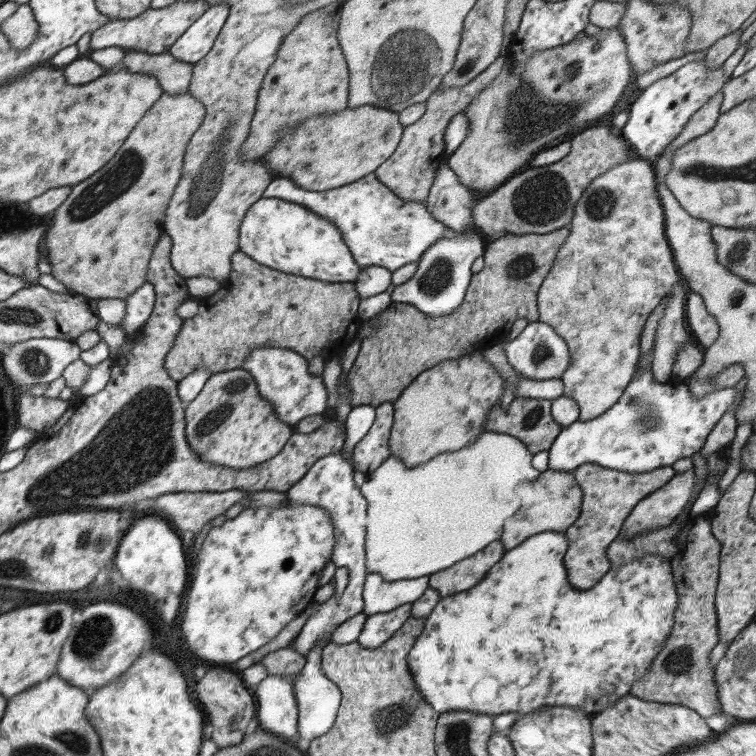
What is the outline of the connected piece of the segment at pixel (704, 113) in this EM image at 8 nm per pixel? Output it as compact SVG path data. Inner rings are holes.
M716 93L702 108L698 109L698 112L694 113L694 116L690 117L690 120L685 124L682 132L669 144L668 150L664 154L674 152L678 147L686 144L688 141L706 134L718 120L721 115L720 107L723 103L723 93Z

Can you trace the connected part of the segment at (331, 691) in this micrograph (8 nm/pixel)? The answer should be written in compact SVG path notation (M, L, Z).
M318 643L308 652L302 671L292 680L294 696L298 702L299 734L300 737L308 740L314 740L332 730L341 703L341 690L322 672L322 648L324 648L324 644Z

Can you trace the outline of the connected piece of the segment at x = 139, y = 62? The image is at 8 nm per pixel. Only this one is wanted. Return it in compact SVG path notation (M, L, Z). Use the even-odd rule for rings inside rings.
M125 49L121 68L132 73L154 75L164 93L173 95L189 92L193 65L176 60L169 52L151 55L136 49Z

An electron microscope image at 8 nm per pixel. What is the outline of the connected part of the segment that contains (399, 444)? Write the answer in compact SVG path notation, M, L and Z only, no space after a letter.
M483 351L446 359L421 372L393 402L394 421L389 448L406 467L428 462L446 451L468 446L484 434L485 419L492 406L503 398L506 381L500 371L486 361Z

